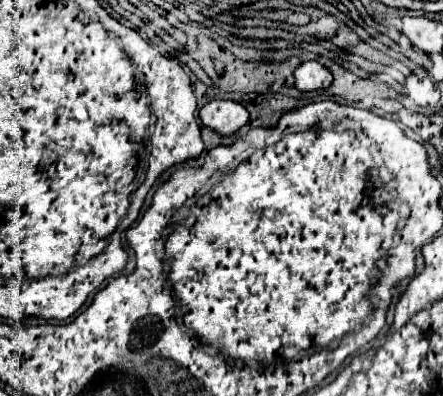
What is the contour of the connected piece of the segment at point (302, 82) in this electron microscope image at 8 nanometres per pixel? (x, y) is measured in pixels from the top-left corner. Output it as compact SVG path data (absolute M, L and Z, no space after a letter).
M302 61L294 69L294 79L298 91L314 91L328 87L332 83L332 73L318 61Z

